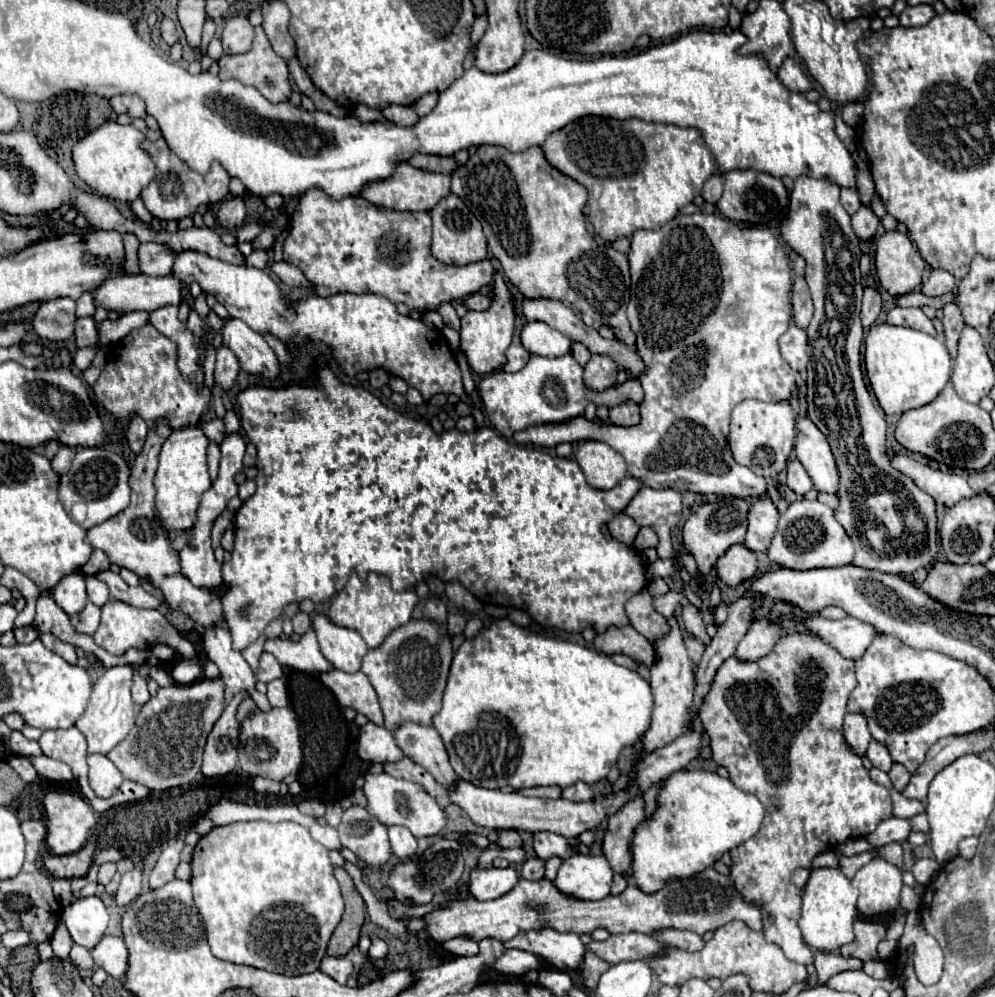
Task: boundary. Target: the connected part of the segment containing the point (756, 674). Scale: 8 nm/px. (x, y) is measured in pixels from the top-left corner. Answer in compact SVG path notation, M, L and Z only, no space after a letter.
M791 633L775 643L771 655L755 663L735 659L735 655L727 659L719 667L699 711L703 729L711 737L713 761L727 767L735 787L759 797L765 807L759 833L743 841L735 851L729 851L733 861L729 879L739 887L747 903L763 907L765 939L779 945L787 959L803 965L813 963L813 951L803 941L797 925L801 915L801 891L791 883L791 873L797 867L811 867L811 859L817 853L837 849L849 837L869 835L879 821L893 815L889 791L869 777L869 771L863 767L863 757L855 755L843 737L843 717L855 683L851 659L845 659L817 637Z

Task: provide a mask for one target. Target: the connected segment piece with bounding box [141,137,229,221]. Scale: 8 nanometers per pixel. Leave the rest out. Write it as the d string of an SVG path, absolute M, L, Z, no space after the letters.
M159 137L157 141L145 141L145 149L149 151L149 155L153 157L153 161L157 165L157 177L143 189L141 199L143 199L145 207L157 219L163 219L163 221L175 219L175 221L179 221L183 217L191 217L197 211L199 205L219 203L229 193L229 173L219 163L215 163L207 175L199 175L193 169L189 169L187 163L183 163L167 147L163 137Z

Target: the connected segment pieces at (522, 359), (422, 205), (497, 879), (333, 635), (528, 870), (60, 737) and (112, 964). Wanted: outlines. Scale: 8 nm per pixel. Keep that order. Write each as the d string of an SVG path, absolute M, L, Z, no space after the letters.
M515 333L511 345L507 347L507 363L503 365L503 371L515 373L515 371L523 369L529 357L531 357L531 353L521 345L520 341L518 341L517 333Z
M399 163L391 179L383 179L383 181L375 181L367 185L361 191L361 197L375 203L377 207L387 207L395 211L431 211L439 203L439 199L451 195L449 187L451 187L451 175L429 173L429 171L415 169L409 163Z
M473 867L469 873L469 891L479 899L479 901L489 901L503 897L515 883L519 881L517 869L507 867L507 869L479 869Z
M321 613L315 615L311 623L317 633L321 653L333 663L335 669L347 673L355 673L361 669L361 659L367 653L367 645L357 631L339 627Z
M529 857L521 865L523 879L543 879L543 873L545 873L545 861L541 861L537 857Z
M71 727L71 729L65 729L65 731L63 729L45 731L39 739L39 745L41 745L41 749L47 757L57 759L57 761L65 761L65 763L71 765L73 777L77 779L81 794L89 799L89 803L95 807L97 813L103 813L109 807L119 805L117 801L97 799L91 793L88 782L87 741L77 727Z
M103 935L103 939L91 949L91 957L95 965L105 969L113 979L123 979L127 971L127 947L121 937Z

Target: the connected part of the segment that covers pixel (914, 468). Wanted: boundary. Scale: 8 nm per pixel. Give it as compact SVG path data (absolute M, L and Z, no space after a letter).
M887 449L887 455L891 459L891 465L913 479L913 483L921 491L929 493L937 505L953 507L959 499L971 499L971 495L977 495L961 475L933 469L929 463L917 461L905 453L895 453L893 449Z

